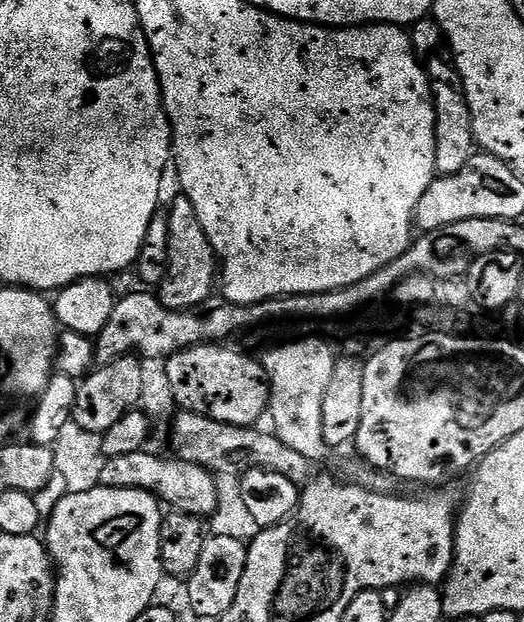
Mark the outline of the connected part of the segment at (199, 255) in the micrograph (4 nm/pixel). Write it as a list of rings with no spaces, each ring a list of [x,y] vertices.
[[[179,193],[171,203],[171,212],[166,212],[168,223],[168,265],[167,275],[157,287],[159,299],[169,309],[189,309],[193,305],[201,305],[201,301],[212,298],[214,289],[217,287],[217,256],[205,229],[201,229],[201,221],[197,221],[197,209],[193,209],[193,201]]]

